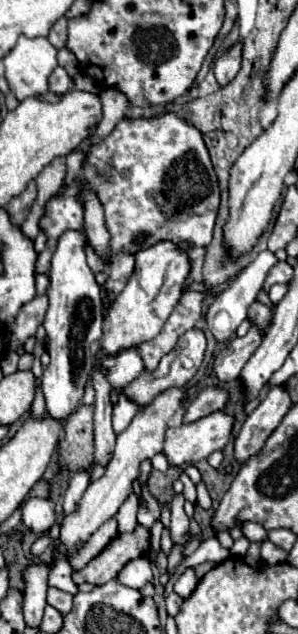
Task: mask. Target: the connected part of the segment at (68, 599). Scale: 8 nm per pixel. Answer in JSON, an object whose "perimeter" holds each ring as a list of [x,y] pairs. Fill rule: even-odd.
{"perimeter":[[[49,588],[47,590],[47,602],[51,604],[51,606],[55,606],[63,616],[71,610],[71,602],[73,602],[73,596],[71,594],[67,594],[67,592],[63,592],[63,590],[57,590],[57,588]]]}

